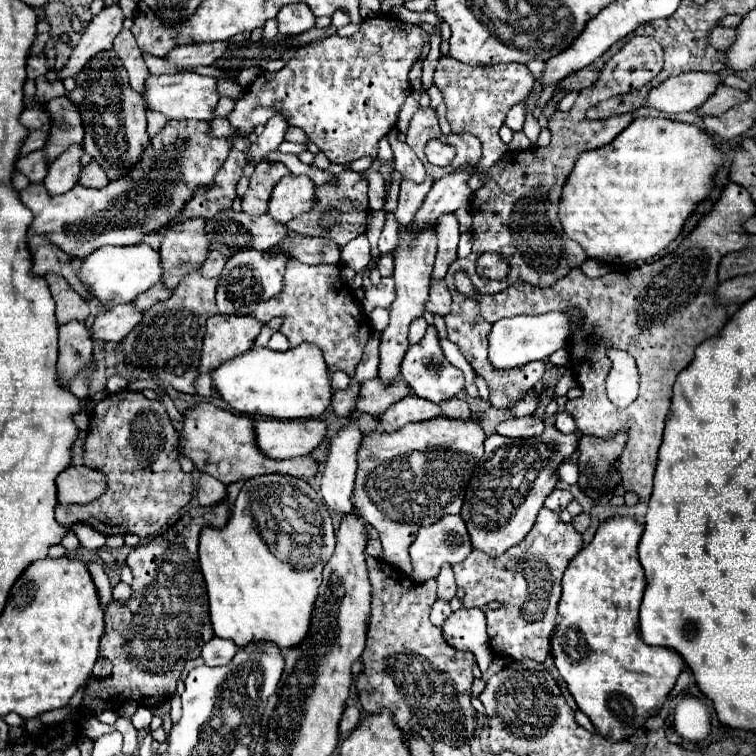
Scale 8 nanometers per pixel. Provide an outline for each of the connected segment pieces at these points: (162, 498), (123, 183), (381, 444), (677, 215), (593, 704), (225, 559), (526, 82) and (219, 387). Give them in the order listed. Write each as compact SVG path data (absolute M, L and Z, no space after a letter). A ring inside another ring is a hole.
M119 391L107 395L103 401L99 401L91 413L89 421L89 433L85 443L83 461L87 467L99 469L107 475L107 491L95 503L89 503L85 507L79 505L59 505L55 509L55 517L61 525L75 525L83 523L93 529L97 529L103 535L127 535L135 533L139 537L157 535L159 529L175 517L193 497L193 477L189 473L181 471L181 465L177 461L177 445L179 435L169 419L165 407L157 399L147 399L139 391Z
M169 119L167 125L149 141L149 147L143 151L139 161L119 179L111 181L103 189L91 189L83 185L75 185L71 191L61 193L61 195L49 195L43 183L31 183L27 189L21 191L21 201L33 211L35 219L29 227L29 237L33 235L43 235L63 247L63 251L75 259L85 259L91 255L95 249L109 245L107 235L109 231L119 231L119 229L129 229L129 227L141 227L143 237L147 233L153 233L167 223L175 219L175 215L185 207L189 199L195 197L195 193L201 187L209 187L215 183L215 175L219 167L225 163L227 155L231 149L231 139L225 137L213 137L211 135L211 123L209 121L177 121Z
M441 415L411 423L395 433L373 431L363 437L353 505L363 521L379 533L383 559L389 565L411 575L409 547L419 527L433 525L441 517L461 511L471 471L483 457L485 437L479 415L469 419Z
M637 117L611 145L579 155L563 187L563 201L559 203L563 231L569 239L583 245L587 255L595 261L629 265L639 259L653 259L681 235L697 205L711 195L721 165L723 155L717 151L717 141L697 125L667 117Z
M611 517L599 525L593 541L583 547L565 569L559 615L551 637L555 667L565 679L577 707L591 719L595 729L611 741L625 741L635 735L635 731L663 707L663 701L675 687L675 681L683 669L679 653L665 647L645 645L639 635L637 613L645 591L645 573L637 557L641 533L643 527L633 517Z
M263 475L245 481L229 523L223 529L205 527L199 539L199 559L207 583L213 633L221 639L231 639L237 647L251 643L273 643L279 649L299 647L307 637L321 573L333 549L335 533L331 515L307 481L289 475Z
M441 57L435 71L435 85L443 93L453 133L473 133L483 143L483 163L479 165L483 169L507 151L507 145L499 139L499 127L503 125L509 109L529 95L533 75L527 65L521 63L503 63L501 67L467 67L451 57Z
M307 343L299 345L297 349L283 351L283 353L267 349L267 347L253 347L241 357L235 357L219 365L211 373L211 379L213 379L213 389L219 393L219 397L225 403L229 403L229 407L245 415L265 415L265 417L275 417L275 419L311 419L311 417L321 417L327 405L331 403L327 365L323 361L321 351Z

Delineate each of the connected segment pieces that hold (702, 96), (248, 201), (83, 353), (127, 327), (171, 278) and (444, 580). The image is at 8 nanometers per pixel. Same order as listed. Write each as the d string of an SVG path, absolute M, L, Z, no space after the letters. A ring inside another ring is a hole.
M703 71L683 73L655 87L649 93L647 101L649 105L667 115L695 111L715 93L715 89L721 83L723 81L719 73L703 73Z
M263 161L259 167L255 167L251 175L251 185L243 195L243 211L249 215L265 215L273 187L287 173L289 169L283 163Z
M69 321L59 327L59 363L57 371L63 385L69 383L93 357L93 339L85 323Z
M123 303L113 307L107 313L101 313L93 323L93 339L99 341L123 341L127 333L137 327L143 319L143 311L139 311L131 303Z
M195 217L165 229L163 247L159 253L163 283L167 283L167 287L175 289L187 273L197 271L205 263L211 251L211 243L205 237L205 225L207 219Z
M445 563L445 565L441 567L441 573L439 573L439 577L437 577L437 583L439 583L439 589L437 589L437 597L439 597L439 599L449 601L449 599L455 597L457 585L455 585L455 577L453 577L451 565Z

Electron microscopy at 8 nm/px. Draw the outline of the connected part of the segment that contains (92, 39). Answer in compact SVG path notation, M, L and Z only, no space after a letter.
M119 3L103 7L103 11L99 15L95 15L93 21L87 25L87 29L81 35L79 45L73 49L71 59L67 61L65 69L55 71L57 77L59 79L75 77L83 69L83 63L87 63L87 59L91 59L91 55L111 49L113 39L117 37L117 33L123 27L123 19L125 19L125 15L121 13Z

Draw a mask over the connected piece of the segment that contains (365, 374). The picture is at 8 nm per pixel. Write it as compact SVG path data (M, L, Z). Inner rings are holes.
M371 331L371 339L367 341L367 345L363 349L363 357L361 357L357 373L353 375L351 381L363 383L367 379L377 377L377 367L379 367L379 349L377 347L379 347L379 331Z

